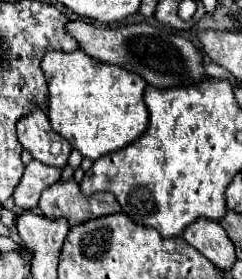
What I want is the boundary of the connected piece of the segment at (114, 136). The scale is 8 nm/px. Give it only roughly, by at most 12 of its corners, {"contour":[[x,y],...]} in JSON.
{"contour":[[47,52],[51,128],[93,162],[147,128],[147,82]]}

